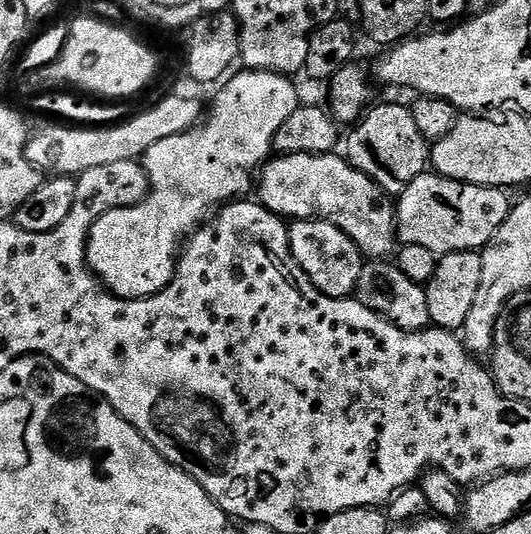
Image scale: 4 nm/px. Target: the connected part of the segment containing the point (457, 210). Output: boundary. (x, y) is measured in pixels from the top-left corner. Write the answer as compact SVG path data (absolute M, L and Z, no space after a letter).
M427 170L396 196L398 240L402 244L424 246L440 258L453 252L477 252L486 247L496 230L504 226L512 207L501 188L472 186Z

